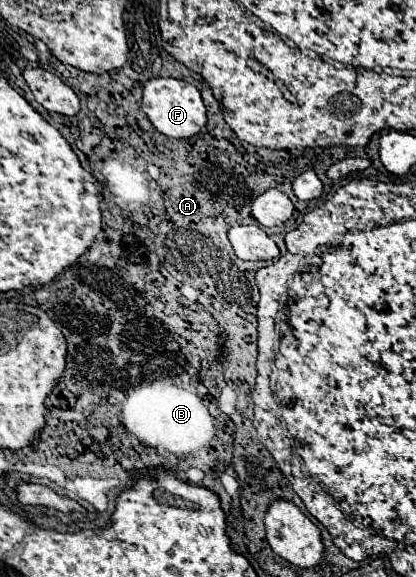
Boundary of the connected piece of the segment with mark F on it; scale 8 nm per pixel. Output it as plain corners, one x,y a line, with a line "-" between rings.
153,78
143,86
143,104
141,110
149,116
151,124
165,136
171,138
191,138
195,136
207,122
207,110
201,100
199,90
185,82
175,78

